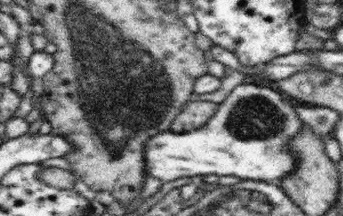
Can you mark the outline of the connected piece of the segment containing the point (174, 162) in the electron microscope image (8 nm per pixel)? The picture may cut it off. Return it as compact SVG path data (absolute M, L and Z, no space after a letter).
M241 84L235 87L231 94L218 105L215 115L201 127L183 133L172 130L157 133L145 141L145 176L155 177L163 181L173 181L178 177L193 177L194 175L229 175L241 180L271 182L287 177L297 169L295 154L289 150L289 141L301 131L303 120L299 118L293 103L287 103L281 93L270 90L267 86Z

